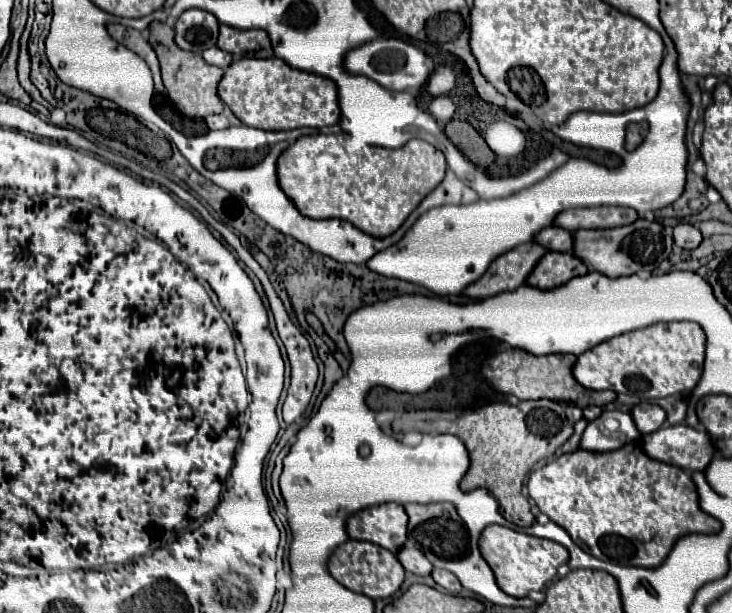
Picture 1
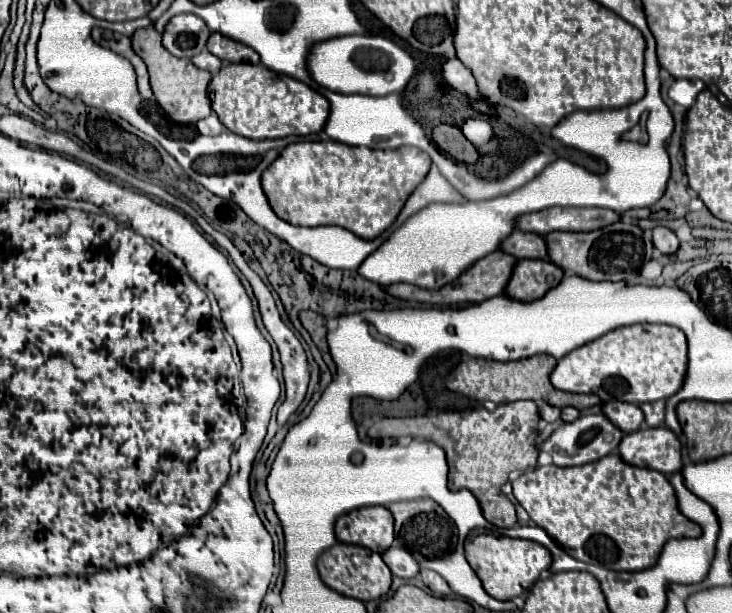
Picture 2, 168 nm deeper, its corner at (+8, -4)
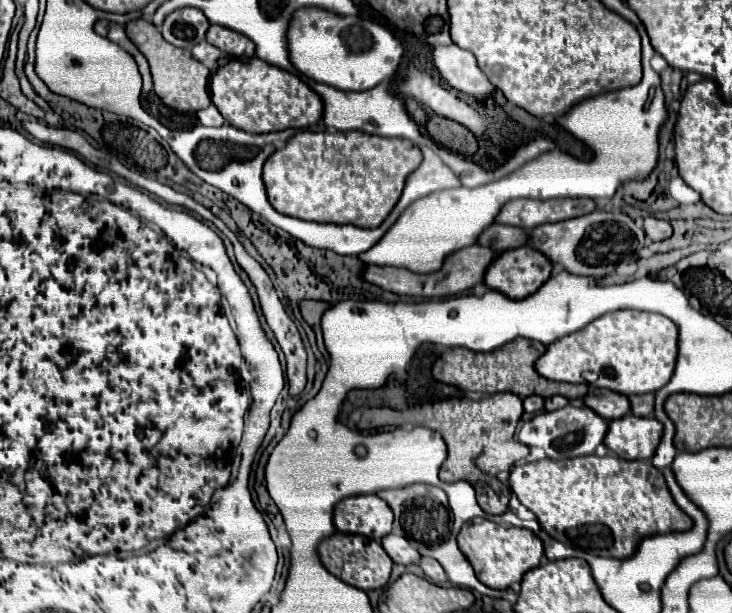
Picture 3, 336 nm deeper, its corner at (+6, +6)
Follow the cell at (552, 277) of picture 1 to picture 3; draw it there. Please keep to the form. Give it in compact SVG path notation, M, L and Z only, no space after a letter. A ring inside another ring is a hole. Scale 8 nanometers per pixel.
M521 246L499 254L487 270L485 286L499 290L509 298L527 298L535 294L551 276L553 264L533 246Z

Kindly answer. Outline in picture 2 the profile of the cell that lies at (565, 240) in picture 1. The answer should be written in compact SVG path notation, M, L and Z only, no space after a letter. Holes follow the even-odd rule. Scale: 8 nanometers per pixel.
M515 230L511 232L499 246L505 254L521 258L547 258L547 246L545 240L539 234L529 234Z

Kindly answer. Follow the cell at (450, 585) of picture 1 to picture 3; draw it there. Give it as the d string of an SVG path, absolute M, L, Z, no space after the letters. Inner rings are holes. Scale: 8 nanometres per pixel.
M421 558L421 560L419 560L419 566L421 566L421 570L423 570L433 582L437 582L437 584L445 584L445 582L447 582L445 570L441 568L441 564L439 564L437 560L433 560L433 558Z

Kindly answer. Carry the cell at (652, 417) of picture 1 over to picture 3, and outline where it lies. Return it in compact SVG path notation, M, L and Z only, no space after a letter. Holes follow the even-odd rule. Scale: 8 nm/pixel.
M591 388L585 396L585 404L605 420L617 420L631 412L631 402L627 396L605 388Z

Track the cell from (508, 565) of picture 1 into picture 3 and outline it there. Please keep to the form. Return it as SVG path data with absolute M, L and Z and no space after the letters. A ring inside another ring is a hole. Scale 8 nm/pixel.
M473 518L471 522L465 522L459 532L459 548L471 562L477 578L489 586L489 588L509 588L513 582L521 582L521 578L537 568L543 558L543 542L539 536L531 534L531 530L525 528L513 528L513 526L499 526L495 522L489 522L485 518Z

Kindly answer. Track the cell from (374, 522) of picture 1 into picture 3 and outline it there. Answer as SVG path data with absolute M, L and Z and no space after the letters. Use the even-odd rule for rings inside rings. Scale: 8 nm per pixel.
M375 494L351 496L335 506L333 522L339 532L381 540L391 532L393 514L389 504Z

